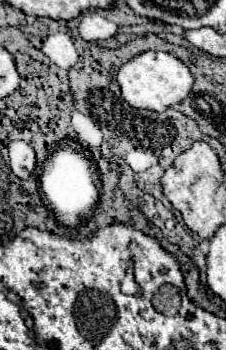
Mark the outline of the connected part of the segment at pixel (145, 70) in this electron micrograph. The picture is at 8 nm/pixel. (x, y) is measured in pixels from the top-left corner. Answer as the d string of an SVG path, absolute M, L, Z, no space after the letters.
M145 51L131 61L127 61L119 73L117 83L121 87L121 97L129 107L135 109L147 109L147 111L165 111L167 107L173 107L181 103L191 87L193 87L193 75L177 57L163 53L163 51Z

